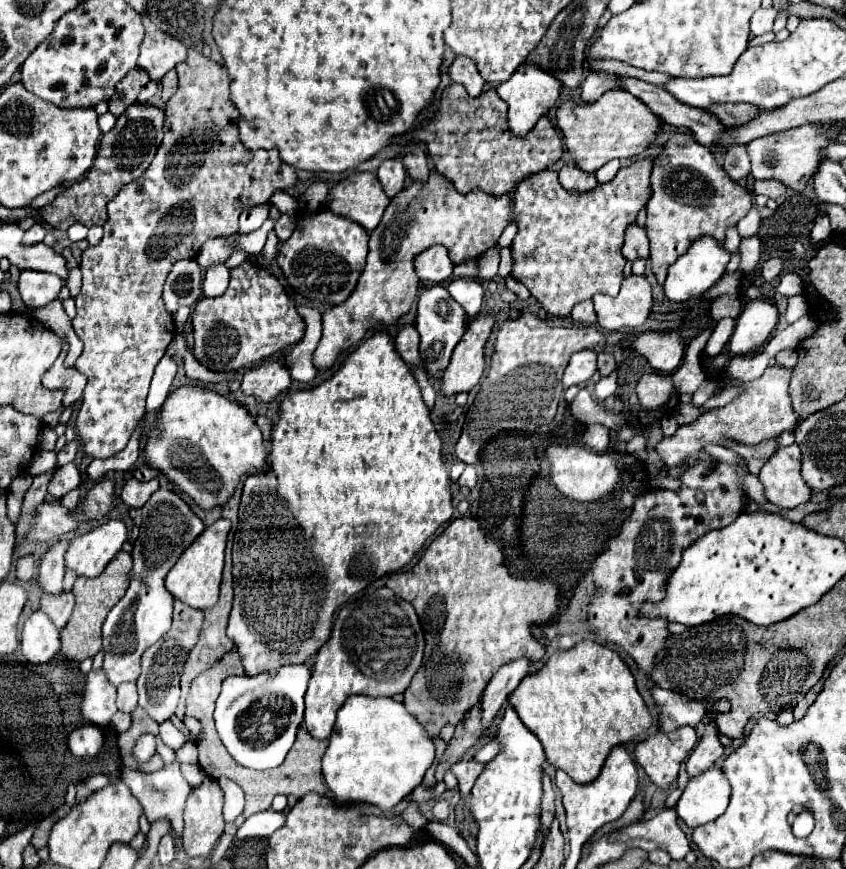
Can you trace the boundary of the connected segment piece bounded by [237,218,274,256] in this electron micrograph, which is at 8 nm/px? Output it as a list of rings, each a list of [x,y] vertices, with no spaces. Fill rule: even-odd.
[[[267,218],[265,224],[263,224],[259,230],[255,230],[255,232],[251,232],[251,234],[239,234],[239,236],[237,236],[237,248],[245,250],[245,252],[251,254],[251,256],[257,256],[257,254],[263,250],[263,246],[265,246],[267,232],[273,229],[274,221],[271,220],[271,218]]]

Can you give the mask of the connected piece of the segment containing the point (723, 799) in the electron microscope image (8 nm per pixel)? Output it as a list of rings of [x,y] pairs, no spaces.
[[[713,766],[687,784],[677,802],[677,814],[689,828],[707,824],[725,812],[729,794],[729,782],[721,768]]]

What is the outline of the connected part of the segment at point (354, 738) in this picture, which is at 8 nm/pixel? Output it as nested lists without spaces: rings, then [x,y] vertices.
[[[351,696],[337,712],[333,734],[329,738],[327,752],[323,756],[323,778],[341,806],[351,804],[371,804],[383,812],[399,804],[415,786],[421,784],[427,768],[435,760],[433,740],[419,726],[419,722],[405,710],[401,702],[391,698],[373,698],[373,696]]]

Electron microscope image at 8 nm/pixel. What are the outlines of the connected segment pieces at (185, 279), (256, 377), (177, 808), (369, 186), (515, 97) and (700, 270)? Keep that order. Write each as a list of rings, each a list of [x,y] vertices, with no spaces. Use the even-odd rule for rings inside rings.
[[[177,260],[167,276],[163,290],[165,308],[175,314],[177,308],[193,306],[201,296],[201,268],[197,260]]]
[[[263,362],[243,374],[241,390],[249,396],[261,398],[265,402],[273,400],[277,394],[287,390],[291,384],[289,370],[279,362]]]
[[[179,762],[171,764],[171,766],[165,766],[163,770],[159,772],[153,772],[153,774],[147,774],[147,772],[139,772],[139,770],[123,770],[121,774],[121,782],[129,786],[131,794],[135,794],[147,814],[147,818],[169,818],[175,832],[181,834],[183,832],[183,818],[181,818],[181,812],[183,812],[183,806],[185,806],[185,800],[191,792],[191,786],[189,782],[183,778],[179,766]]]
[[[357,172],[331,188],[327,208],[335,214],[355,220],[365,230],[373,230],[381,222],[383,210],[389,204],[383,186],[371,172]]]
[[[521,64],[507,82],[497,86],[497,94],[509,106],[509,130],[513,130],[513,134],[527,134],[537,124],[537,120],[543,114],[547,114],[547,110],[557,102],[559,90],[561,90],[561,82],[557,82],[557,78],[545,74],[545,70],[537,66]]]
[[[709,236],[697,238],[697,242],[693,242],[693,246],[675,264],[669,266],[669,274],[663,284],[665,296],[673,302],[685,302],[689,298],[701,296],[725,274],[729,258],[731,258],[729,250],[725,250],[723,242],[717,242],[717,238],[709,238]]]

